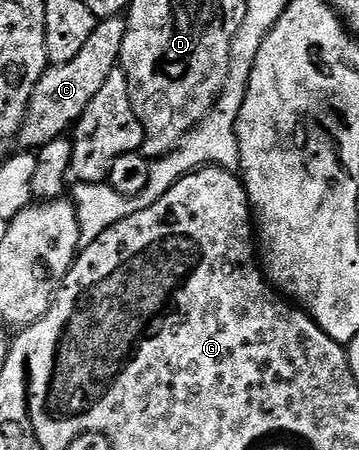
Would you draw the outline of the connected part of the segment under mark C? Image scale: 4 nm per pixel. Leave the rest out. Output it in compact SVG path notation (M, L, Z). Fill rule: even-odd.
M122 17L102 19L96 25L93 36L85 40L85 48L77 52L73 60L60 66L48 65L41 76L37 88L27 105L27 119L19 130L18 145L23 148L38 148L64 137L79 121L80 116L89 108L89 100L97 96L101 84L119 66L121 44L125 40L127 23Z

